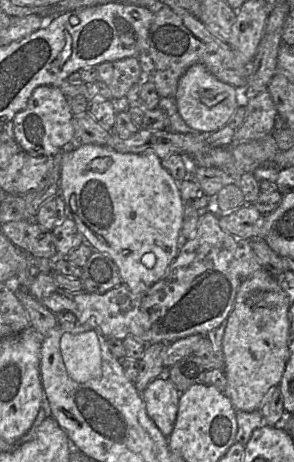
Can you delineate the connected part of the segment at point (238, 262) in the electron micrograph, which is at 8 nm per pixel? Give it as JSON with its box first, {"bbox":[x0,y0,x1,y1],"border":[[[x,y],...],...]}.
{"bbox":[27,211,262,345],"border":[[[210,211],[201,215],[194,237],[179,249],[177,257],[165,274],[151,287],[141,292],[134,293],[122,283],[104,294],[69,293],[58,287],[51,273],[36,275],[27,291],[54,314],[62,311],[72,312],[78,324],[92,327],[105,338],[113,337],[120,340],[136,338],[149,345],[171,343],[195,334],[207,335],[227,319],[233,309],[241,283],[262,268],[250,241],[224,231],[220,227],[218,217]]]}

